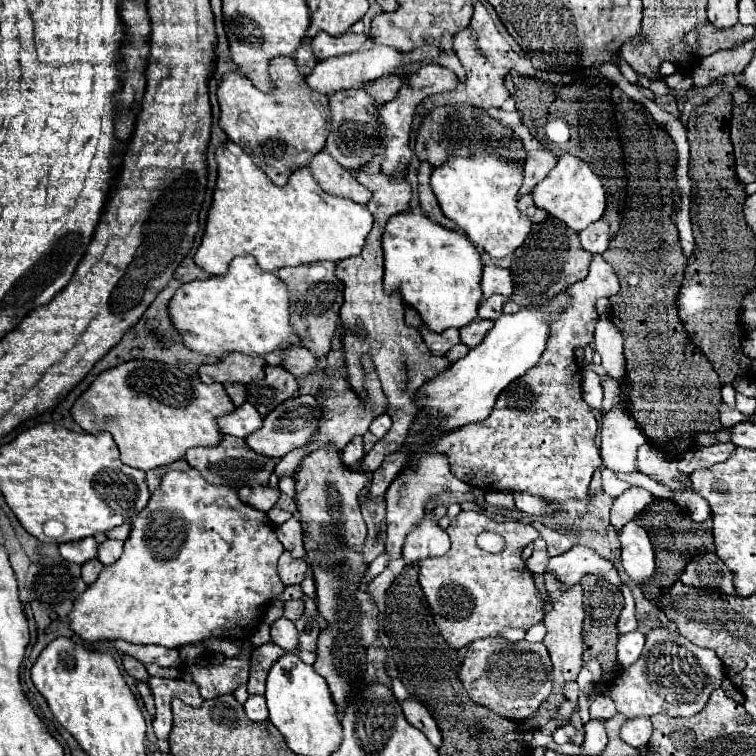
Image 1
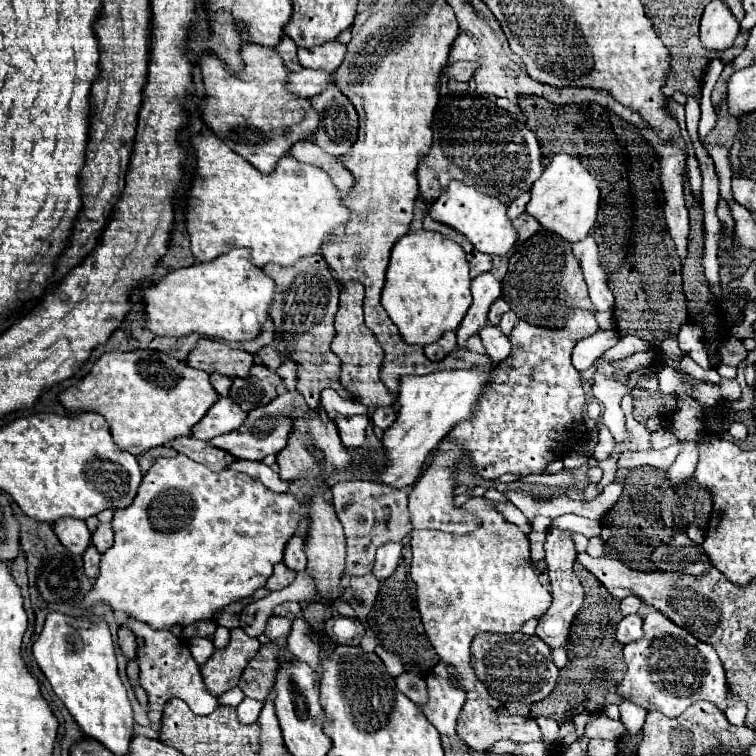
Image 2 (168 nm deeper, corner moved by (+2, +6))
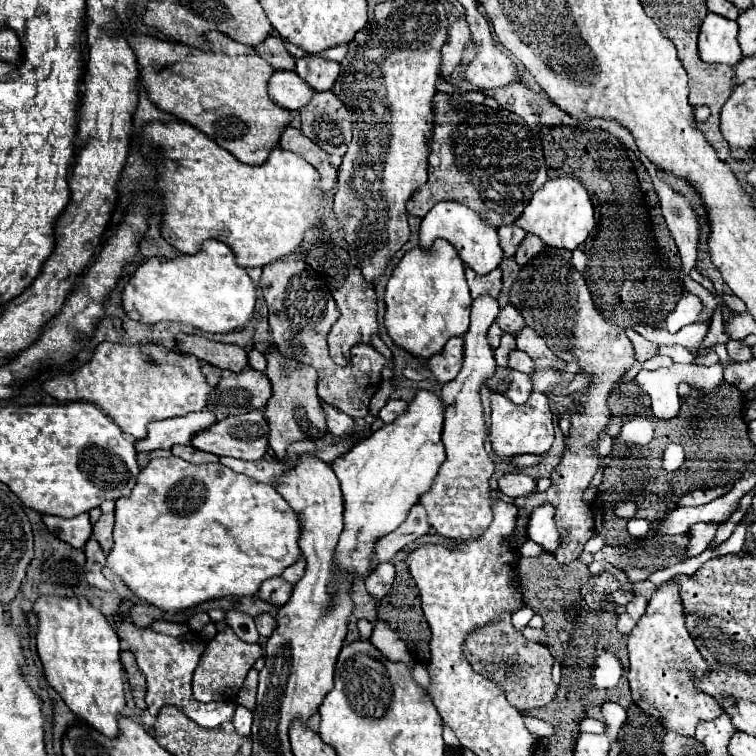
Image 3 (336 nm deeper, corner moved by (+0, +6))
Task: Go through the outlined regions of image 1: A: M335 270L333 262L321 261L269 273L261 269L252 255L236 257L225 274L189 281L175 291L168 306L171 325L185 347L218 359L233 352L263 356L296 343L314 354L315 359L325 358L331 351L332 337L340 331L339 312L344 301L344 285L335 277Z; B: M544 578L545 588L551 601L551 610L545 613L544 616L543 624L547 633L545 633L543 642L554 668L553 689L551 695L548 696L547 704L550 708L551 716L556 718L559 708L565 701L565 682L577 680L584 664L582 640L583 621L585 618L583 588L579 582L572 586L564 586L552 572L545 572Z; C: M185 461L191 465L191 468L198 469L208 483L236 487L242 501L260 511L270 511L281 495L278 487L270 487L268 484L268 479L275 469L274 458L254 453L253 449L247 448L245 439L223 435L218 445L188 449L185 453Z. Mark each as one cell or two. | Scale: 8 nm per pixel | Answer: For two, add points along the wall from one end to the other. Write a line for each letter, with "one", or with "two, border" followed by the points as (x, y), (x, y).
A: two, border (275, 273), (289, 291), (289, 325), (295, 333), (297, 343)
B: one
C: two, border (267, 484), (247, 485), (238, 489)

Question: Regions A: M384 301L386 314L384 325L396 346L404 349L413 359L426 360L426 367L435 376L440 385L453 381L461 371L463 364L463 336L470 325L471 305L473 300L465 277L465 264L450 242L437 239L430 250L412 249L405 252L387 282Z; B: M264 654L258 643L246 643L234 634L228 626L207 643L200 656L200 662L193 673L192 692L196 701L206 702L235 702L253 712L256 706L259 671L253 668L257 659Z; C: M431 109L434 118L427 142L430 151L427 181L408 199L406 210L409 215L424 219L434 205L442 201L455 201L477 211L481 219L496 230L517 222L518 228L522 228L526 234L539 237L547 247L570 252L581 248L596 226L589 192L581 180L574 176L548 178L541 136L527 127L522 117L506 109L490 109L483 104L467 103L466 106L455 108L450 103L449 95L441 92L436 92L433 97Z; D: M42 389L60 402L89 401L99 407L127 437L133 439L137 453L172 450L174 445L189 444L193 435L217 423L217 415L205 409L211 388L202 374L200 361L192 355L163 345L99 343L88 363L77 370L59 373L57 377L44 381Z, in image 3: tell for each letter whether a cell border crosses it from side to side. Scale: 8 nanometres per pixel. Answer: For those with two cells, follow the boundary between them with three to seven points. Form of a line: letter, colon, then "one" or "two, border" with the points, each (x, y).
A: two, border (462, 337), (453, 336), (440, 351), (426, 360)
B: two, border (252, 667), (247, 672), (235, 696), (235, 701)
C: two, border (549, 179), (533, 193), (522, 212), (515, 219), (516, 221)
D: two, border (205, 409), (189, 412), (182, 416), (152, 421), (146, 427), (145, 436), (134, 441)

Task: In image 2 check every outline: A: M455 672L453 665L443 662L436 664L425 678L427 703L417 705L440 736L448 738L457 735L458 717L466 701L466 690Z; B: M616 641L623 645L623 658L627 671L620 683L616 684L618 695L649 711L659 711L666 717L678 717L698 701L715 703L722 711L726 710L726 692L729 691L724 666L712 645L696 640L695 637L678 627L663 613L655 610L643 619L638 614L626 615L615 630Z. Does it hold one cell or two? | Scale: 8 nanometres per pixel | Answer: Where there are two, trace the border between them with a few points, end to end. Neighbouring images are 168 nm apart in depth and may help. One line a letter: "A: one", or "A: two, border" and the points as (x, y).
A: one
B: two, border (643, 619), (642, 635), (623, 646)

